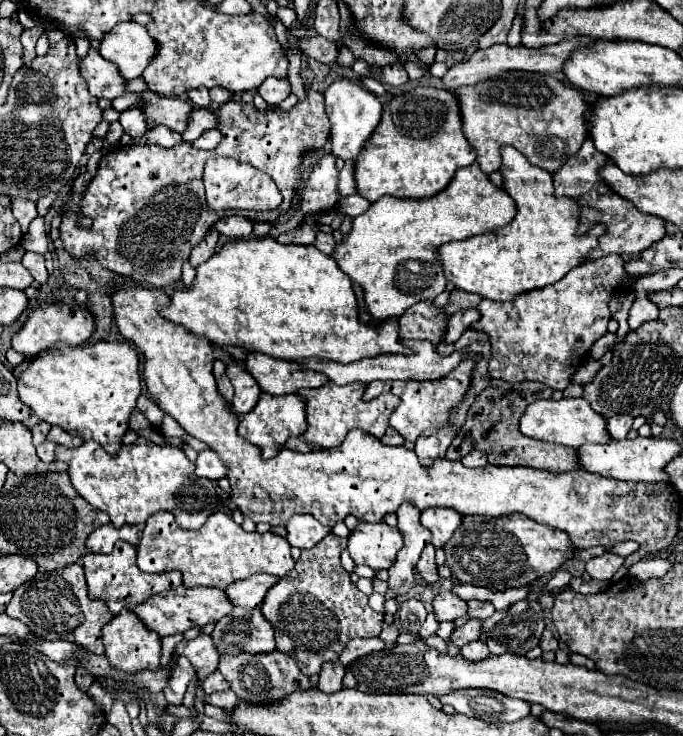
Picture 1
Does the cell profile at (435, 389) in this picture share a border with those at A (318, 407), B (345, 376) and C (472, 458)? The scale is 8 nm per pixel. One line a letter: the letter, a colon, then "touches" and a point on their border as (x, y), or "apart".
A: touches (382, 394)
B: touches (418, 380)
C: apart

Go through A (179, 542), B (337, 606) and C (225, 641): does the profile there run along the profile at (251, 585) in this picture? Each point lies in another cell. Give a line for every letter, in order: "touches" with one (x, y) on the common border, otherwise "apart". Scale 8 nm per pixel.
A: touches (253, 575)
B: touches (269, 590)
C: touches (247, 607)

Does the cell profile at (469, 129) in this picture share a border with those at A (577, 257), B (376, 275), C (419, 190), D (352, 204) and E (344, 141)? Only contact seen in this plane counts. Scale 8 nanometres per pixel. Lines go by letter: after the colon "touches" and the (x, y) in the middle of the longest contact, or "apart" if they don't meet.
A: touches (523, 156)
B: touches (481, 168)
C: touches (462, 126)
D: apart
E: apart

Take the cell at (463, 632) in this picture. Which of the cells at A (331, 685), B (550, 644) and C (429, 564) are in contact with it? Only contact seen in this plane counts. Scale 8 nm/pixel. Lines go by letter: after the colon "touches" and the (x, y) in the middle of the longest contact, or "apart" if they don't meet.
A: apart
B: apart
C: apart

